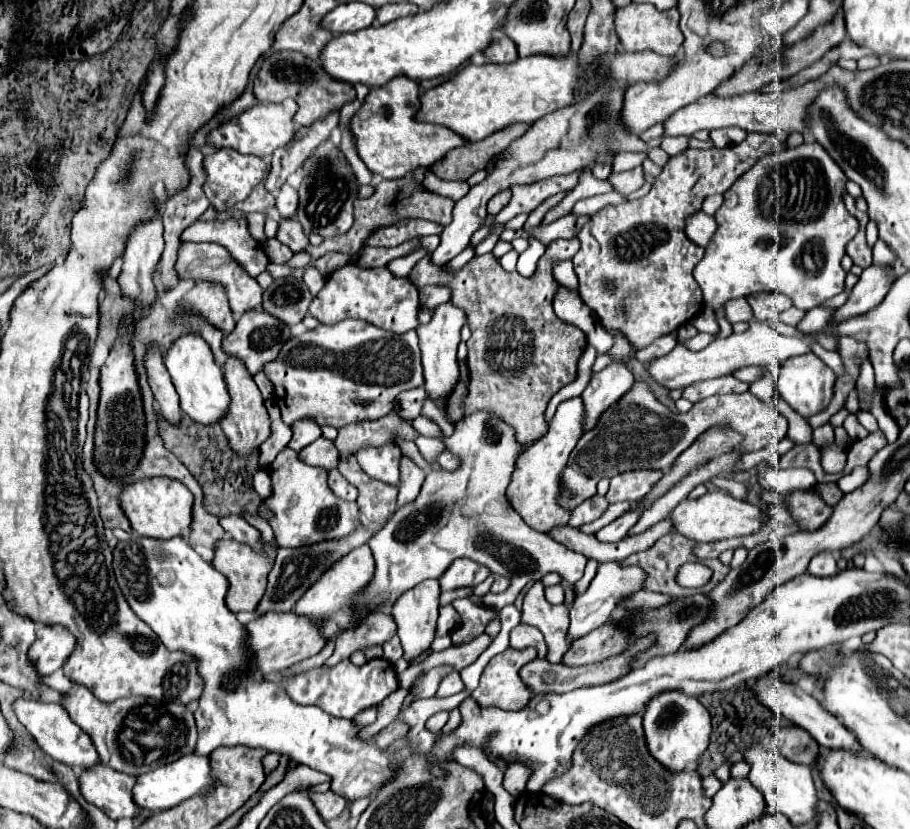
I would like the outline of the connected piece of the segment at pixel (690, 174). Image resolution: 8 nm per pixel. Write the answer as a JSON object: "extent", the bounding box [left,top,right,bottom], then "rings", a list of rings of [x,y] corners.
{"extent":[572,134,784,350],"rings":[[[748,134],[748,138],[742,144],[724,150],[688,148],[682,154],[670,158],[670,162],[664,166],[662,174],[654,180],[652,190],[646,196],[632,202],[608,204],[582,226],[580,234],[576,234],[576,238],[580,240],[580,250],[572,258],[574,272],[578,276],[578,294],[604,328],[616,328],[624,332],[636,344],[636,350],[642,350],[654,338],[674,332],[678,326],[686,324],[702,310],[704,306],[702,292],[692,276],[692,270],[702,260],[704,248],[692,244],[686,238],[684,234],[686,218],[700,210],[706,196],[726,192],[730,184],[734,184],[736,178],[742,176],[742,172],[746,172],[756,164],[758,158],[778,152],[782,148],[782,140],[784,138],[778,136]]]}

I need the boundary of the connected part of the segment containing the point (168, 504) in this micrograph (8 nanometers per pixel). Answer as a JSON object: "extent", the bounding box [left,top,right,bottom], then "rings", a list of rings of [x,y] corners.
{"extent":[120,476,192,540],"rings":[[[164,476],[142,478],[134,484],[124,486],[120,494],[120,506],[138,536],[166,540],[172,536],[180,536],[180,532],[188,530],[192,524],[192,494],[178,480]]]}

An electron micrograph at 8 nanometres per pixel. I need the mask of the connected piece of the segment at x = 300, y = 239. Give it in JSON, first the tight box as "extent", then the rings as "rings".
{"extent":[278,220,310,254],"rings":[[[282,220],[280,222],[280,230],[278,230],[278,240],[282,244],[286,244],[294,254],[296,252],[302,252],[310,242],[308,242],[308,236],[302,232],[300,228],[300,222],[298,220]]]}

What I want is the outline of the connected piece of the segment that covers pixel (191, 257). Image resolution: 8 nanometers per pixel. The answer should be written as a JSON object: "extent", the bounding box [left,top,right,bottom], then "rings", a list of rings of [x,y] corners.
{"extent":[176,242,264,314],"rings":[[[184,242],[180,246],[180,256],[178,256],[178,262],[176,262],[176,270],[178,270],[180,278],[184,278],[184,280],[186,278],[192,278],[192,280],[212,280],[212,282],[224,284],[224,288],[228,292],[230,308],[236,314],[244,314],[248,310],[260,308],[260,304],[262,304],[264,290],[260,288],[256,278],[248,276],[232,260],[232,256],[228,256],[228,252],[224,252],[224,248],[220,248],[218,244],[192,244],[192,242]]]}

